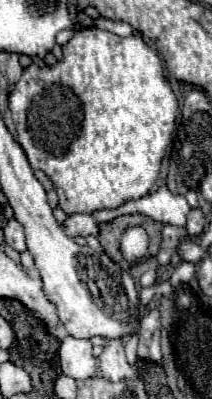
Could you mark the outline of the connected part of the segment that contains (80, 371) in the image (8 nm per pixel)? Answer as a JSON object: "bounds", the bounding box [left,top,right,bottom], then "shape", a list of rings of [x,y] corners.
{"bounds":[59,336,97,380],"shape":[[[67,336],[61,342],[59,358],[61,358],[63,374],[67,374],[75,380],[91,378],[97,372],[97,360],[93,358],[93,344],[87,338],[77,340],[73,336]]]}

